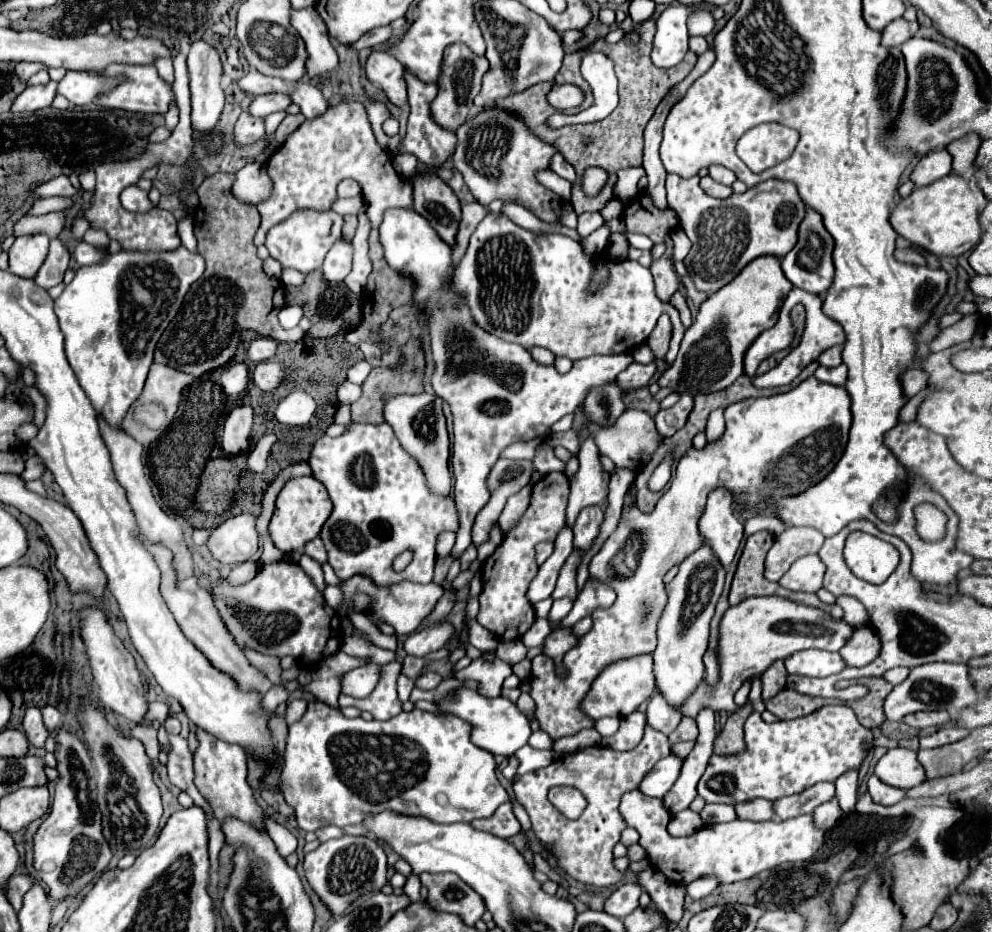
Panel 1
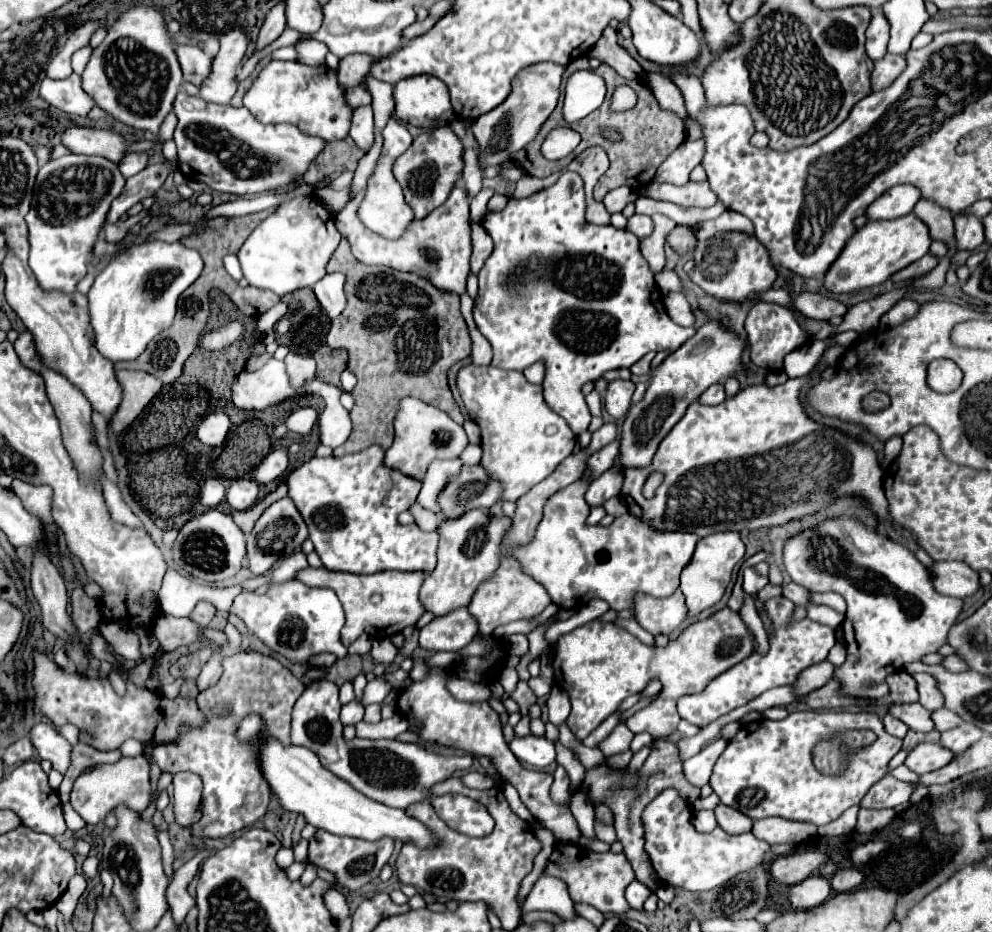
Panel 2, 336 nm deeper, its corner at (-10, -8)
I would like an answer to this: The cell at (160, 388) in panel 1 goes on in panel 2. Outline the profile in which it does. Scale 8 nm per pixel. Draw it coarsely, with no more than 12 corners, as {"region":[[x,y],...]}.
{"region":[[119,370],[123,390],[109,428],[119,434],[153,400],[161,382]]}

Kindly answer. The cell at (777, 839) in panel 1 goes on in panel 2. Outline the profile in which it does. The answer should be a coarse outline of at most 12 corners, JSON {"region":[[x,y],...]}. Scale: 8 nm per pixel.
{"region":[[665,788],[643,814],[661,882],[723,886],[767,860],[753,834],[701,834]]}

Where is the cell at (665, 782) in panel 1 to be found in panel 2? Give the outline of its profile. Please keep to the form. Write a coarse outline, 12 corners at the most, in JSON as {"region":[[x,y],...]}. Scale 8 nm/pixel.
{"region":[[723,738],[683,762],[685,778],[697,788],[711,778],[725,750]]}

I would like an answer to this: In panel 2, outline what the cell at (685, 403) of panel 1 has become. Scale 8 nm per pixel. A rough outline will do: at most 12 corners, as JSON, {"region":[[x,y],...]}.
{"region":[[713,384],[701,394],[699,402],[707,406],[721,404],[725,394],[723,384]]}

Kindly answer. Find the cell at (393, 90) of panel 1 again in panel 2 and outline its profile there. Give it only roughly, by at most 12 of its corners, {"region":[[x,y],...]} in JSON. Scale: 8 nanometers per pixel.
{"region":[[435,76],[393,88],[395,116],[419,128],[455,118],[447,86]]}

